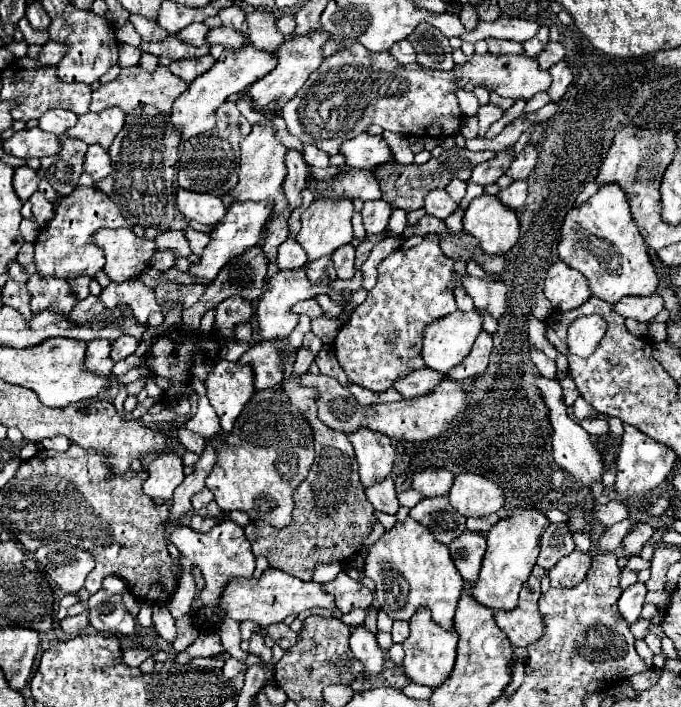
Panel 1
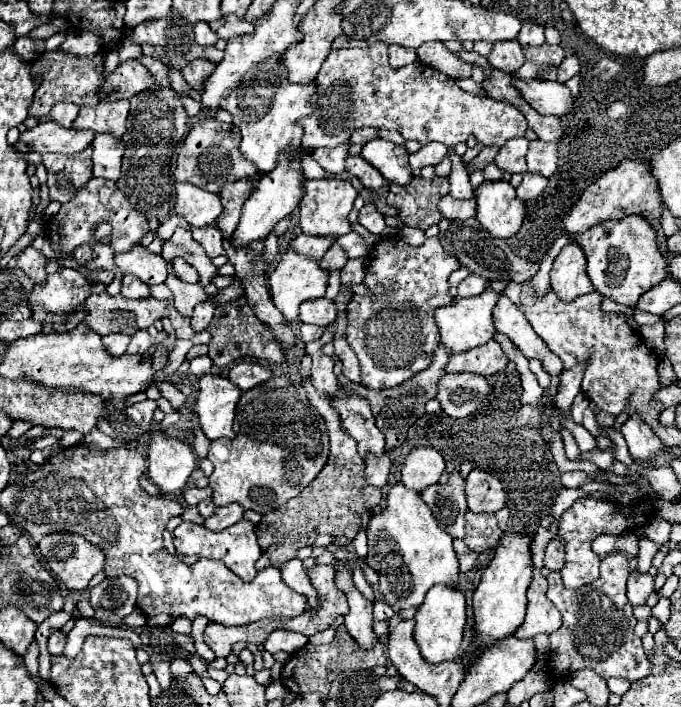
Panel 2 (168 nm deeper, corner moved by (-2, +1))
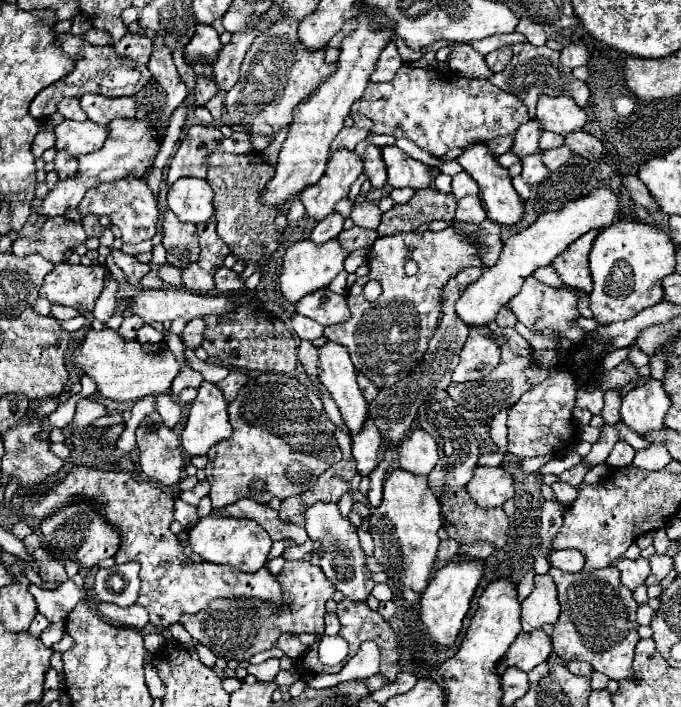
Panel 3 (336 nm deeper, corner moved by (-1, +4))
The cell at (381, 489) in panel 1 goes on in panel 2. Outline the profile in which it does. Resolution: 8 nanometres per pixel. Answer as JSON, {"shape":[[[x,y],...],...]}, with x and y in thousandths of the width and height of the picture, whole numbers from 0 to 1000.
{"shape":[[[537,644],[535,646],[537,652],[537,663],[535,663],[535,675],[543,686],[561,692],[570,680],[570,666],[573,666],[573,649],[570,644],[561,644],[561,646],[552,646],[552,644]]]}

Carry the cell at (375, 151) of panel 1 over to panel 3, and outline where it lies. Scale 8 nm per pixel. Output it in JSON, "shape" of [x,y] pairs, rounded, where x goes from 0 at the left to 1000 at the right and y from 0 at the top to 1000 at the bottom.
{"shape":[[[562,207],[559,209],[562,229],[568,235],[571,263],[577,266],[627,266],[630,252],[630,235],[601,223],[592,212],[583,207]]]}

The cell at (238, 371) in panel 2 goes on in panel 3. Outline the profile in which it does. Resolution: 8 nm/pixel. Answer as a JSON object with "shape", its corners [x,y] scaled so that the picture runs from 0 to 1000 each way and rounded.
{"shape":[[[339,523],[336,532],[322,540],[322,549],[330,554],[333,569],[342,569],[345,560],[351,557],[351,552],[354,552],[363,540],[366,540],[366,532],[363,532],[363,529],[357,529],[357,526],[351,526],[351,523]]]}

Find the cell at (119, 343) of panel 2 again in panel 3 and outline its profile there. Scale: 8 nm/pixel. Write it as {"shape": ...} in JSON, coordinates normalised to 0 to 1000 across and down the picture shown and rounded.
{"shape":[[[189,447],[189,450],[181,453],[181,458],[178,458],[178,464],[172,467],[172,472],[181,475],[184,481],[198,481],[201,467],[204,467],[210,458],[213,458],[213,455],[210,455],[204,447]]]}

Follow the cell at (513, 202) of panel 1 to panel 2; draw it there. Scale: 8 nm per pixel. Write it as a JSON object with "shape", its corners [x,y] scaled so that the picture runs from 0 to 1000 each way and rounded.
{"shape":[[[769,245],[767,248],[767,259],[758,264],[758,273],[767,284],[775,284],[775,281],[784,281],[787,276],[793,276],[802,264],[805,253],[793,245]]]}

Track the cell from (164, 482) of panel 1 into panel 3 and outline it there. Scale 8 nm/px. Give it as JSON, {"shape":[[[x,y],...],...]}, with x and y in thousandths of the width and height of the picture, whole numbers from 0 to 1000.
{"shape":[[[231,583],[213,588],[201,605],[204,659],[219,679],[254,687],[266,679],[275,651],[263,634],[260,614],[239,603]]]}

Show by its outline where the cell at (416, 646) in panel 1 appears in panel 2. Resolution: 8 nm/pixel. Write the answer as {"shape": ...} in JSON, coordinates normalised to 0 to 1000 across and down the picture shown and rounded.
{"shape":[[[640,827],[628,836],[623,853],[614,859],[611,867],[611,887],[608,887],[608,904],[620,921],[620,929],[628,938],[649,938],[649,935],[667,935],[675,926],[678,912],[678,893],[684,884],[684,847],[681,836],[658,830],[658,827]]]}

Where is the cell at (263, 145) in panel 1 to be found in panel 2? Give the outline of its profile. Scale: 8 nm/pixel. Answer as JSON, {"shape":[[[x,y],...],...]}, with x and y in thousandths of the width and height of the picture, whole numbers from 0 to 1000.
{"shape":[[[405,75],[394,83],[388,83],[388,89],[379,89],[376,95],[370,95],[352,115],[352,120],[335,134],[335,140],[326,140],[326,154],[332,154],[341,165],[344,174],[349,177],[352,188],[355,188],[355,202],[352,202],[352,214],[361,225],[367,225],[382,242],[399,242],[399,236],[405,236],[405,225],[408,216],[417,208],[429,208],[429,214],[435,214],[435,205],[441,205],[443,188],[446,182],[438,177],[438,168],[458,163],[458,134],[464,132],[464,117],[426,117],[423,115],[423,100],[414,92],[414,75]]]}

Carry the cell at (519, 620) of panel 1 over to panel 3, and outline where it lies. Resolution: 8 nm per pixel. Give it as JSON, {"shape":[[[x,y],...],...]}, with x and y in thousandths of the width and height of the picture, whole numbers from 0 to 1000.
{"shape":[[[806,812],[786,815],[786,829],[780,840],[765,851],[768,868],[765,883],[768,894],[780,894],[794,888],[797,883],[815,883],[821,874],[821,851],[818,851],[818,832]]]}

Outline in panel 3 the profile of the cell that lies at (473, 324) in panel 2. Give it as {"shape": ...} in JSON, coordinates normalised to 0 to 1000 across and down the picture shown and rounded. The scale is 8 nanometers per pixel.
{"shape":[[[874,266],[850,283],[838,283],[818,300],[794,303],[774,325],[742,339],[733,371],[721,379],[712,379],[706,393],[689,402],[674,419],[668,430],[668,441],[674,453],[680,453],[689,464],[715,461],[730,447],[730,441],[765,410],[768,396],[777,388],[783,388],[786,379],[806,376],[841,339],[862,331],[865,325],[883,325],[894,320],[909,303],[909,283],[912,283],[909,274],[897,272],[894,266]]]}

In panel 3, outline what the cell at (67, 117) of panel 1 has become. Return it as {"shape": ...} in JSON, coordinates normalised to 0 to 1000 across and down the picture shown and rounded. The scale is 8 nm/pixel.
{"shape":[[[93,139],[93,141],[84,147],[84,156],[93,161],[93,167],[113,170],[113,173],[125,173],[125,170],[128,170],[128,164],[125,164],[125,158],[119,156],[113,139]]]}

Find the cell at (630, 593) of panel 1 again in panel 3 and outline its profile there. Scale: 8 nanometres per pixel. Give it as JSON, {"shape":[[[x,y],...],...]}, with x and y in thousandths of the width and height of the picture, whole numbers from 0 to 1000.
{"shape":[[[912,789],[912,792],[906,792],[906,803],[912,806],[912,826],[921,829],[924,835],[932,835],[935,829],[947,826],[953,806],[956,806],[953,792],[947,792],[947,789],[935,789],[935,792]]]}

